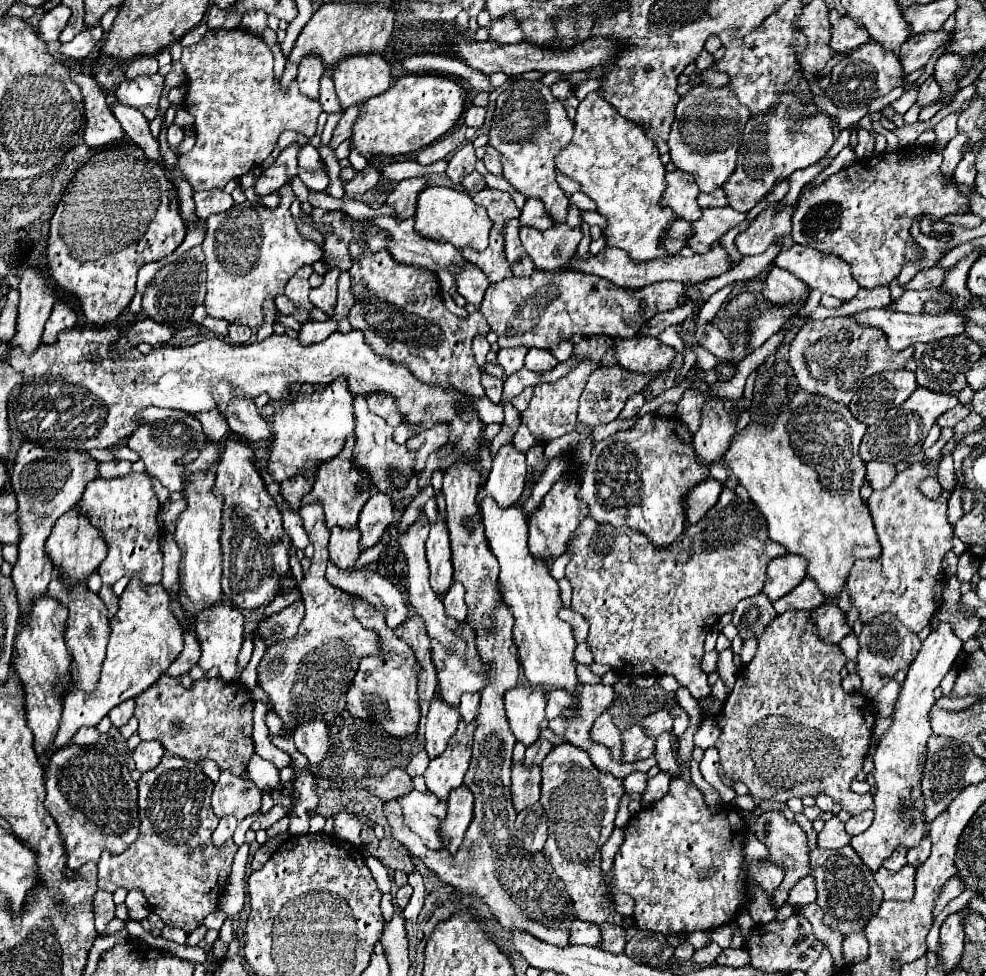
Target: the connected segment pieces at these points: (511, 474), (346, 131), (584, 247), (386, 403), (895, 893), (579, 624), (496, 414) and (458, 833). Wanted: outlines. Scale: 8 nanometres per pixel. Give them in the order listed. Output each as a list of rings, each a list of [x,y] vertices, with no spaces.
[[[506,443],[500,447],[492,461],[492,471],[486,481],[486,489],[482,489],[482,497],[494,497],[498,505],[510,505],[510,501],[518,501],[526,485],[526,457],[522,451],[514,447],[514,443]]]
[[[350,105],[350,107],[344,111],[338,127],[334,129],[334,135],[332,135],[332,141],[330,141],[330,149],[336,149],[342,141],[350,139],[352,127],[354,127],[354,121],[356,121],[358,113],[360,113],[360,105]]]
[[[583,222],[580,228],[583,233],[583,238],[578,245],[576,254],[578,255],[578,257],[584,259],[588,255],[590,255],[589,253],[589,245],[591,242],[590,226],[586,222]]]
[[[370,395],[368,397],[368,407],[372,413],[380,415],[384,421],[390,423],[390,427],[398,427],[400,425],[400,415],[394,407],[394,399],[390,397],[380,397],[380,395]]]
[[[904,865],[900,871],[888,871],[882,867],[878,873],[874,873],[880,889],[884,891],[884,899],[898,899],[898,901],[910,901],[914,895],[914,873],[916,869],[912,865]]]
[[[564,607],[560,609],[560,617],[562,617],[562,621],[566,621],[572,627],[572,635],[576,639],[576,645],[586,641],[586,637],[588,637],[588,621],[584,617],[580,617],[572,609],[564,609]]]
[[[468,396],[470,403],[476,407],[480,419],[485,424],[502,423],[504,420],[504,410],[500,405],[494,405],[487,396],[472,397]]]
[[[460,785],[458,789],[450,791],[446,805],[448,805],[448,815],[440,825],[440,833],[448,839],[448,851],[456,853],[472,821],[474,797],[466,785]]]

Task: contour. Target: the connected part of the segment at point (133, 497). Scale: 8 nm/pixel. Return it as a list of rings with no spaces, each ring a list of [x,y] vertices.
[[[130,473],[118,479],[94,479],[86,485],[86,491],[80,499],[80,511],[90,519],[98,521],[98,529],[102,529],[104,539],[108,543],[108,557],[100,565],[100,577],[106,585],[114,585],[120,577],[140,577],[144,575],[144,583],[160,583],[162,581],[162,553],[160,553],[160,525],[156,521],[160,503],[152,489],[150,477],[146,473]]]

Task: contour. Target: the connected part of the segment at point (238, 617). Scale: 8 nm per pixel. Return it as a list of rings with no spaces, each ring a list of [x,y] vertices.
[[[218,603],[214,607],[208,607],[198,613],[198,641],[202,645],[202,657],[198,665],[208,671],[212,667],[218,667],[222,673],[222,679],[232,681],[238,667],[236,667],[236,657],[244,641],[244,617],[238,607],[230,603]]]

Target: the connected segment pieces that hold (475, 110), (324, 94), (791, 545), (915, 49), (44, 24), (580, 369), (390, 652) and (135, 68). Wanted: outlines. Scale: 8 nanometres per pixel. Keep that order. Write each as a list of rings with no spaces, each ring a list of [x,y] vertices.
[[[468,107],[466,109],[466,117],[464,117],[464,123],[468,127],[474,127],[474,129],[480,129],[484,125],[484,117],[486,117],[486,109],[484,107]]]
[[[324,73],[324,77],[320,79],[320,97],[318,97],[318,101],[320,101],[320,105],[324,107],[326,113],[338,113],[338,111],[342,111],[340,101],[338,101],[338,97],[334,93],[334,83],[330,81],[328,73]]]
[[[796,389],[784,401],[774,423],[758,425],[750,421],[732,439],[732,445],[724,455],[724,463],[732,469],[758,511],[766,517],[770,539],[808,561],[808,575],[818,583],[818,589],[828,599],[838,599],[854,561],[876,559],[880,555],[880,541],[874,531],[870,511],[860,499],[860,487],[864,485],[864,461],[858,457],[858,445],[864,433],[866,425],[856,421],[846,405],[824,395]]]
[[[940,29],[938,33],[922,33],[922,35],[912,35],[898,51],[900,63],[902,63],[902,77],[908,77],[910,73],[918,71],[924,67],[930,59],[930,55],[936,51],[936,47],[942,41],[950,41],[950,35]]]
[[[58,5],[58,7],[50,9],[50,11],[46,11],[42,21],[40,21],[40,37],[46,43],[56,41],[58,35],[62,33],[62,29],[66,27],[70,15],[72,15],[72,11],[66,5]]]
[[[578,363],[570,369],[570,373],[558,381],[552,383],[538,383],[534,387],[534,395],[530,399],[528,409],[522,413],[522,423],[530,427],[532,435],[540,435],[544,441],[552,441],[556,437],[562,437],[566,433],[574,431],[576,425],[576,413],[578,413],[578,397],[582,395],[582,389],[586,387],[586,381],[594,369],[600,367],[600,363]]]
[[[354,597],[352,607],[354,607],[354,617],[358,617],[358,621],[366,629],[372,629],[380,637],[382,655],[368,655],[360,659],[358,671],[346,693],[346,709],[352,717],[380,723],[394,737],[406,737],[418,729],[418,719],[420,719],[418,681],[416,681],[420,665],[418,661],[414,661],[412,649],[402,639],[398,639],[394,631],[386,625],[386,613],[378,611],[362,597]]]
[[[146,55],[146,57],[138,57],[134,59],[128,67],[126,67],[126,79],[134,79],[140,75],[154,75],[158,73],[158,61],[154,55]]]

